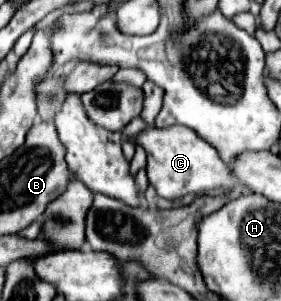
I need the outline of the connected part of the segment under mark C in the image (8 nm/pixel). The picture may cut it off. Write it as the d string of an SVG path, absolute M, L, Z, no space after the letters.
M184 126L172 128L148 128L130 140L134 146L146 150L146 174L150 184L156 188L158 196L174 200L184 194L206 194L210 190L232 190L238 180L232 176L228 164L220 160L218 152L196 132Z

